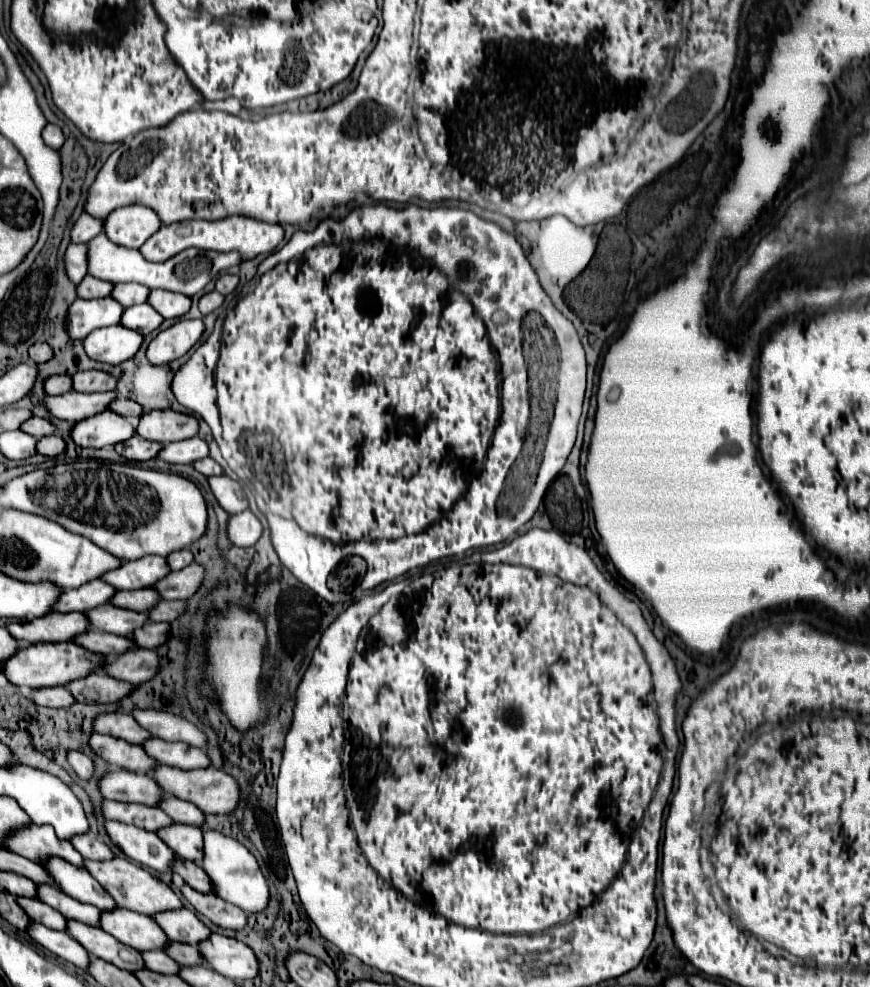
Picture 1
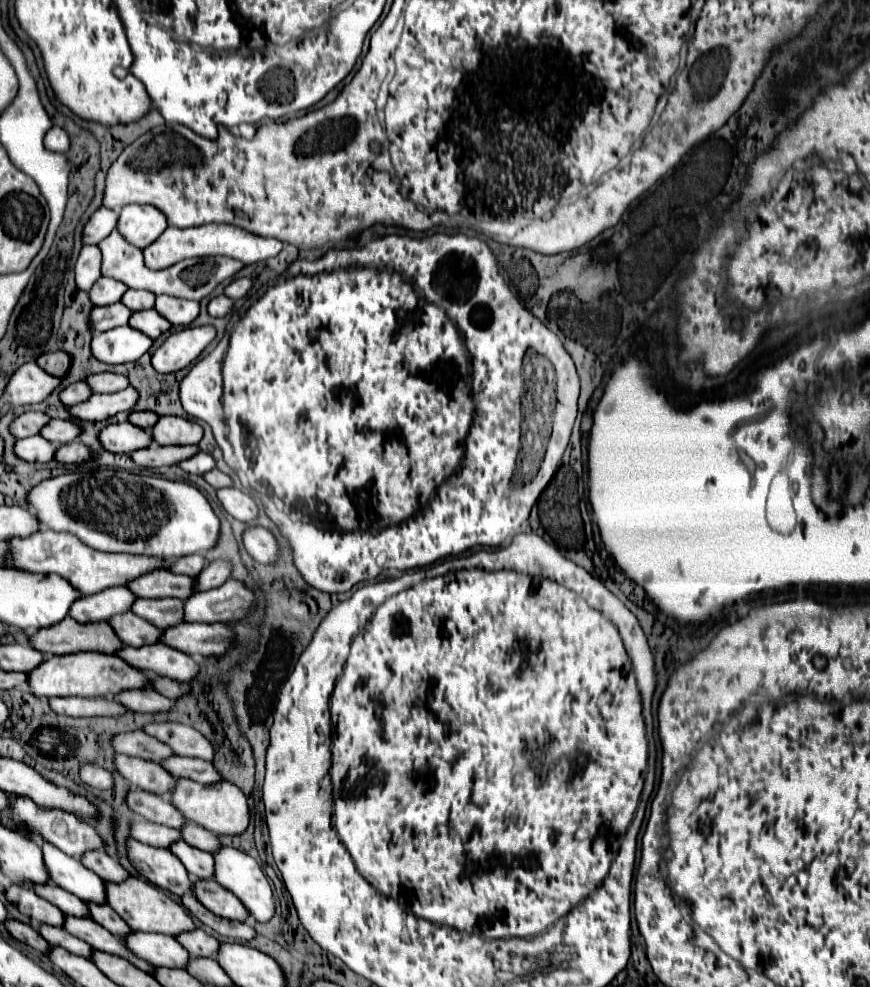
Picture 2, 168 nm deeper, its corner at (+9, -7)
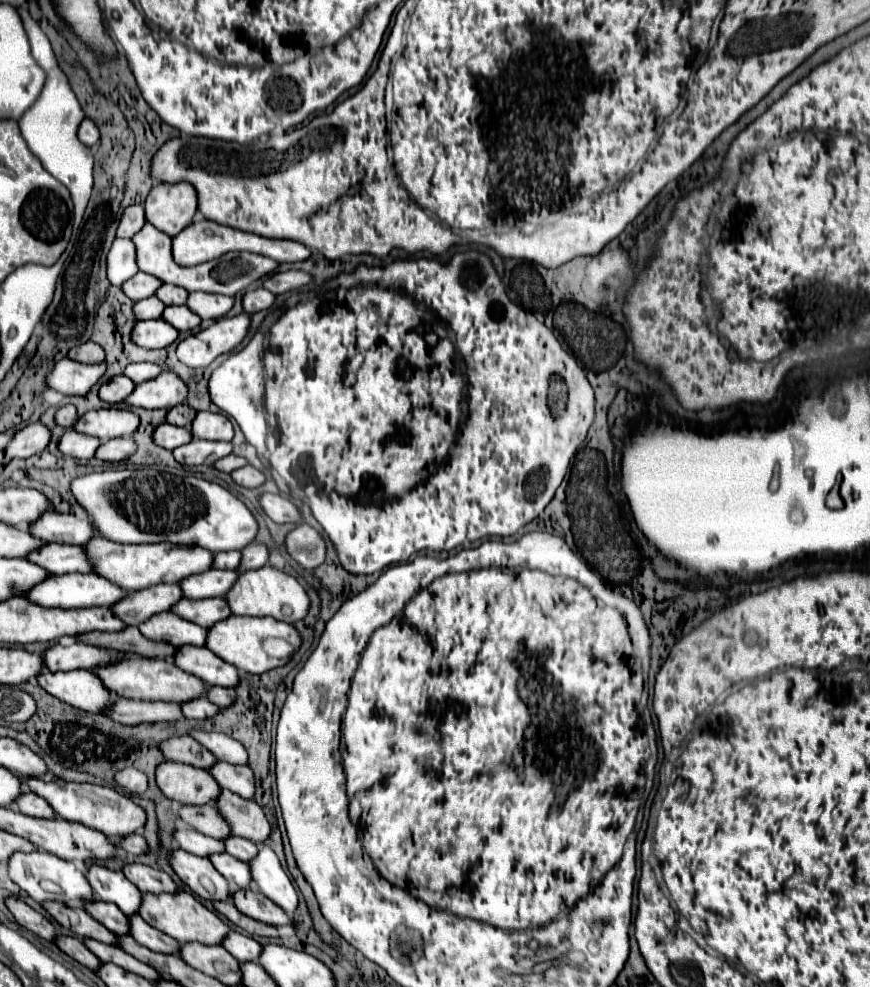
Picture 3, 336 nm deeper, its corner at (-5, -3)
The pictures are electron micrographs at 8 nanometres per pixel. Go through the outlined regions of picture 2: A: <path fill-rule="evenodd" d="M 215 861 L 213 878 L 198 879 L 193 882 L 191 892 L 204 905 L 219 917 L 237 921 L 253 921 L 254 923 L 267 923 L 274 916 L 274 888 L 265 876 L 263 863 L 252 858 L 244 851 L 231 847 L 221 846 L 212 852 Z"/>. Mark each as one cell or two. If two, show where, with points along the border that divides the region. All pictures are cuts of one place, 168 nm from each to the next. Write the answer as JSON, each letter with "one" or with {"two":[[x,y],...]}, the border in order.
{"A":{"two":[[213,877],[240,900],[247,910],[248,919]]}}

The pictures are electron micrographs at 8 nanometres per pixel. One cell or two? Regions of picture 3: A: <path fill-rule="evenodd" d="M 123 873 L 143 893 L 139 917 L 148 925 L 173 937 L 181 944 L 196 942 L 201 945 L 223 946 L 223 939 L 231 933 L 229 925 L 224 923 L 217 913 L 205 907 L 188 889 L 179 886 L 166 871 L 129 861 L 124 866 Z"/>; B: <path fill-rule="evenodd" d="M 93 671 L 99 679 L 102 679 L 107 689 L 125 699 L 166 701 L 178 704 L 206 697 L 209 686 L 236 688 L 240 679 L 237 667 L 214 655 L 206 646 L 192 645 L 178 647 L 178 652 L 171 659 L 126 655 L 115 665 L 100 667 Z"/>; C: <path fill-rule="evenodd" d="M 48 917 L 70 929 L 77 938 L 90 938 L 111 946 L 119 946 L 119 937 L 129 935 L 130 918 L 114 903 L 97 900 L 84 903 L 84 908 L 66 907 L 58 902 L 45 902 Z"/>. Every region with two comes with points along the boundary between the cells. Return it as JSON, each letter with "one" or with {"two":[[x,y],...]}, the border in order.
{"A":{"two":[[182,888],[174,893],[161,892],[154,894],[145,892],[143,894]]},"B":{"two":[[173,658],[172,660],[182,669],[195,674],[208,686]]},"C":{"two":[[84,907],[95,920],[119,936]]}}

